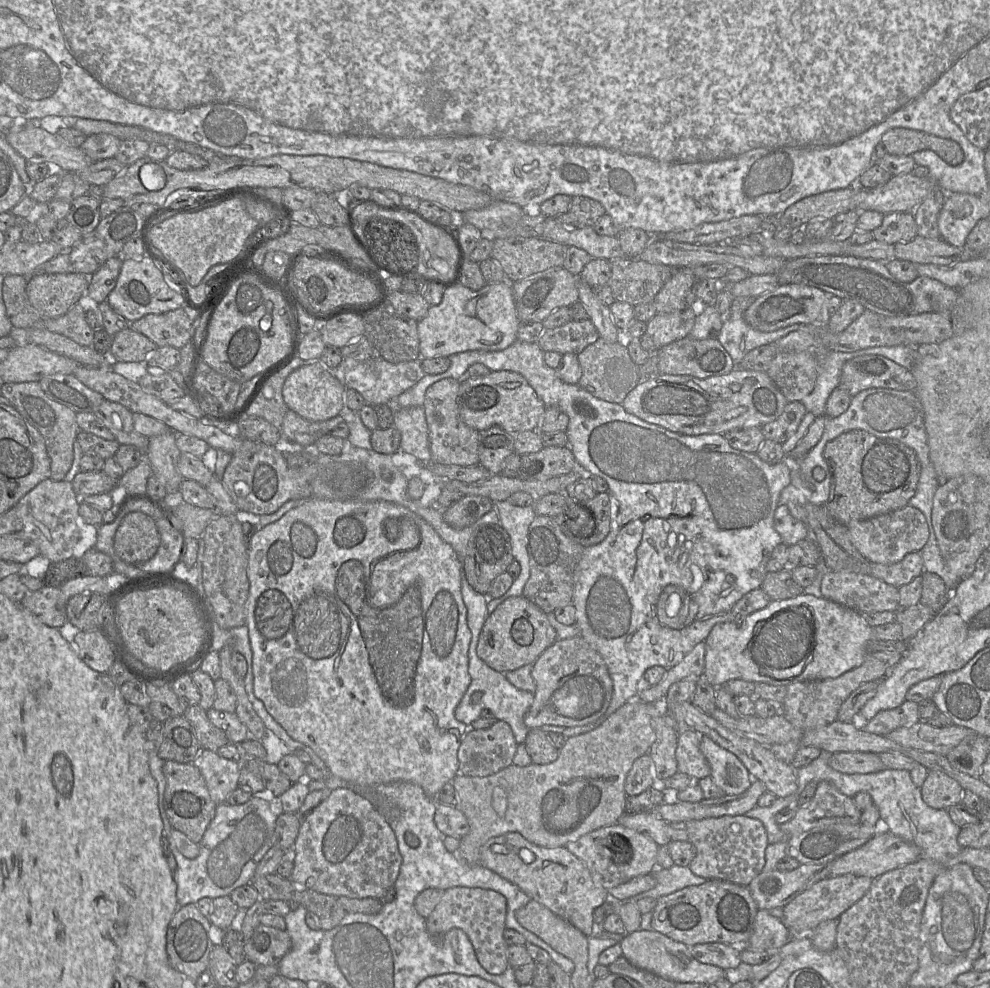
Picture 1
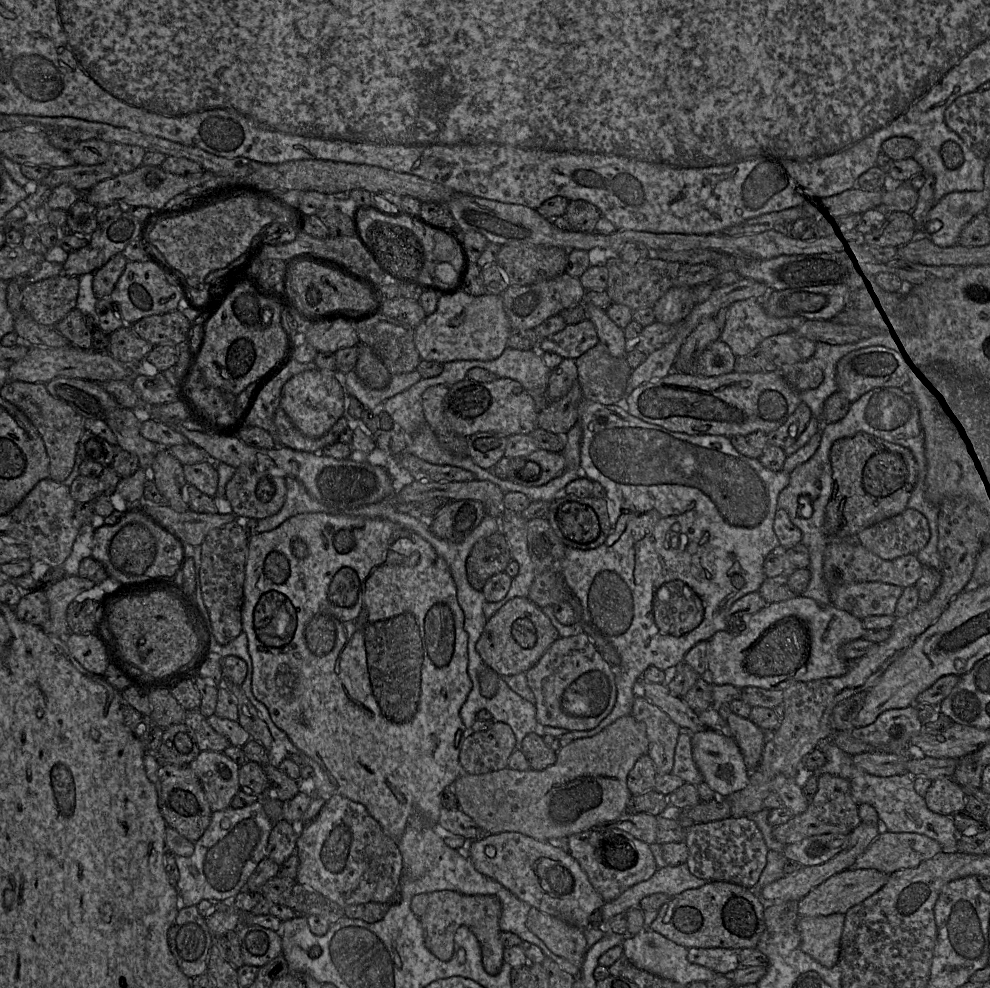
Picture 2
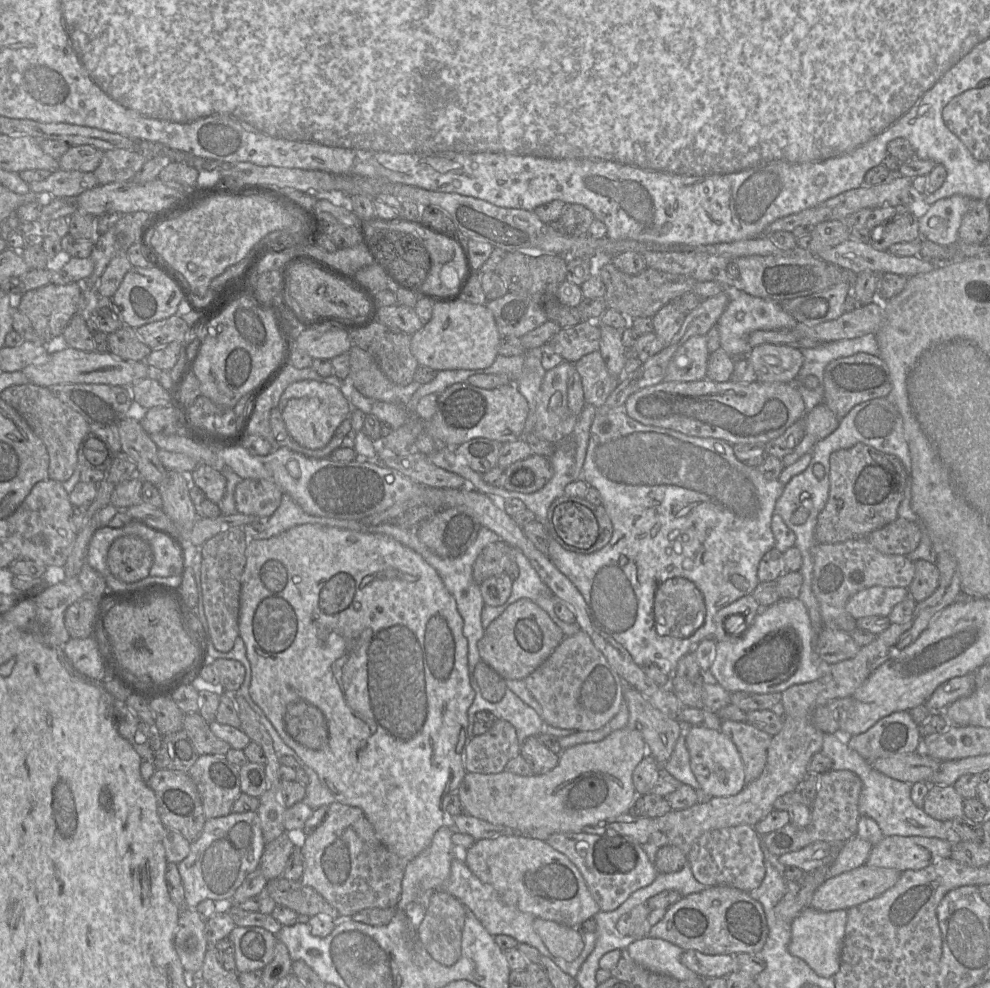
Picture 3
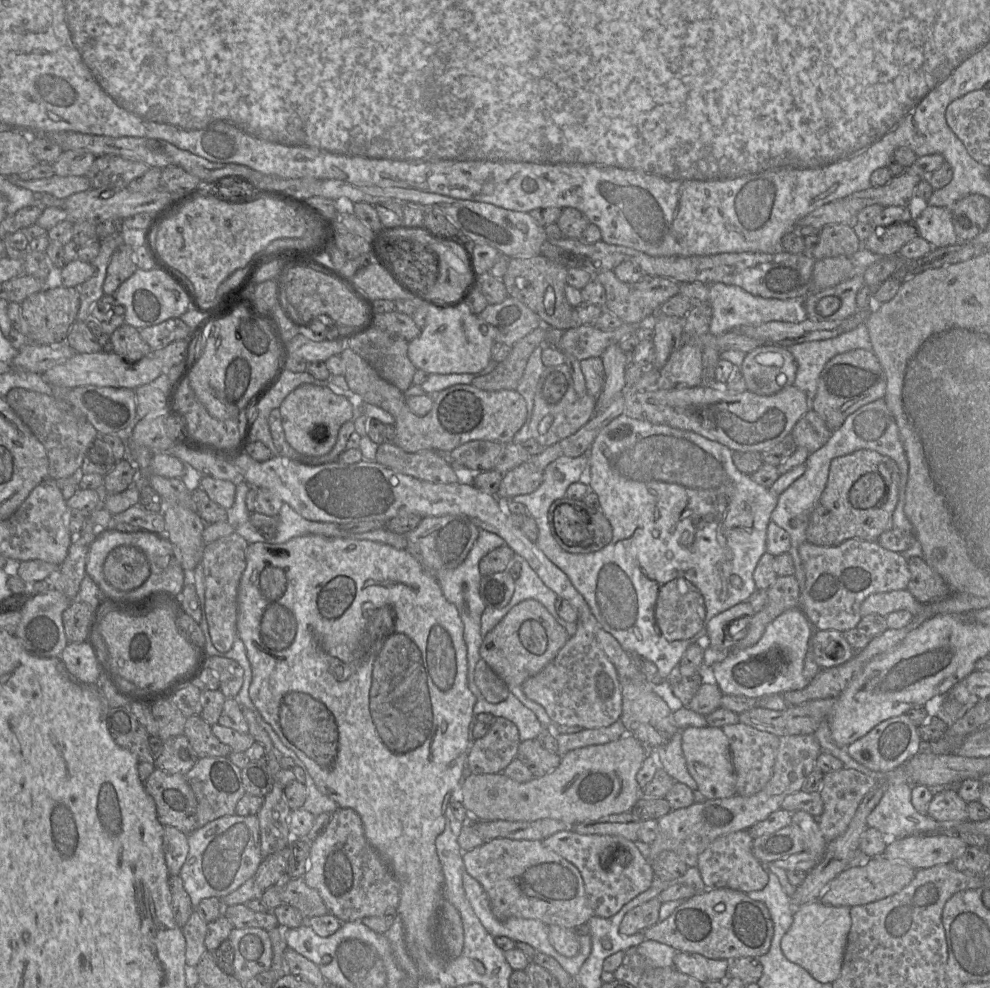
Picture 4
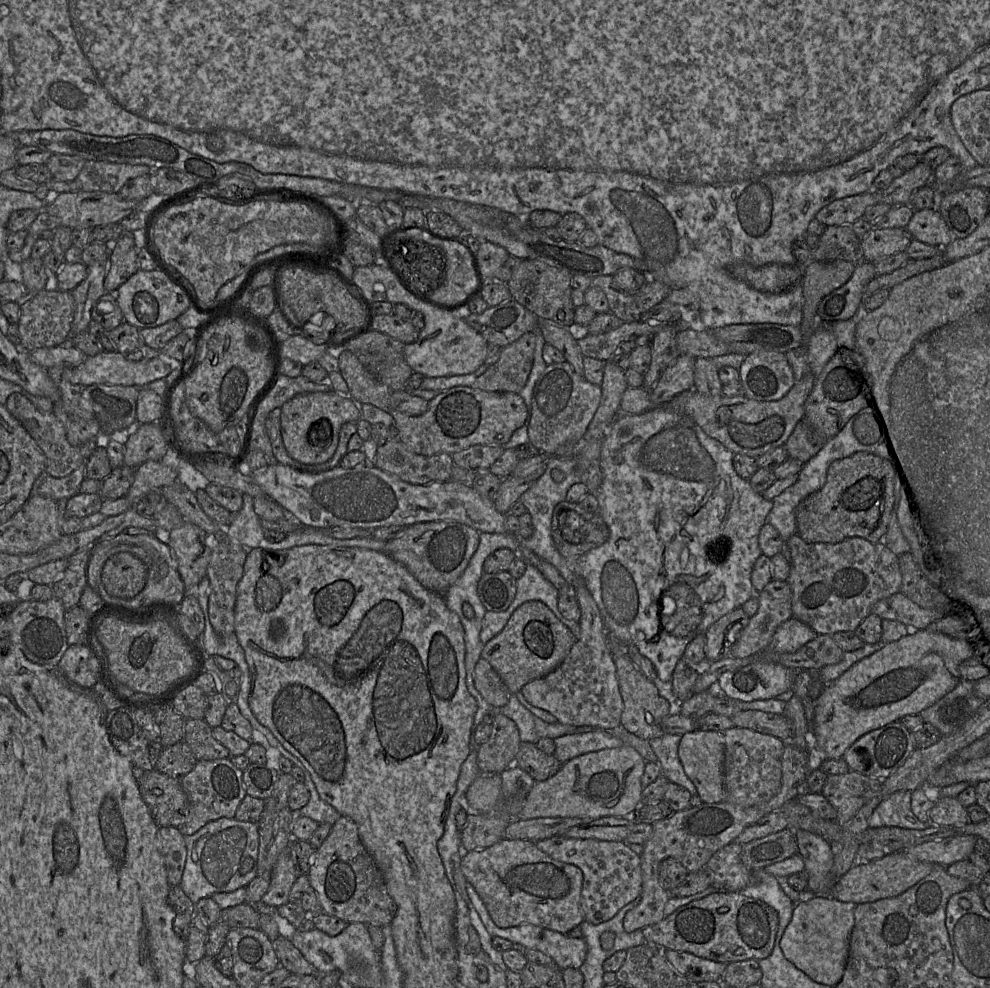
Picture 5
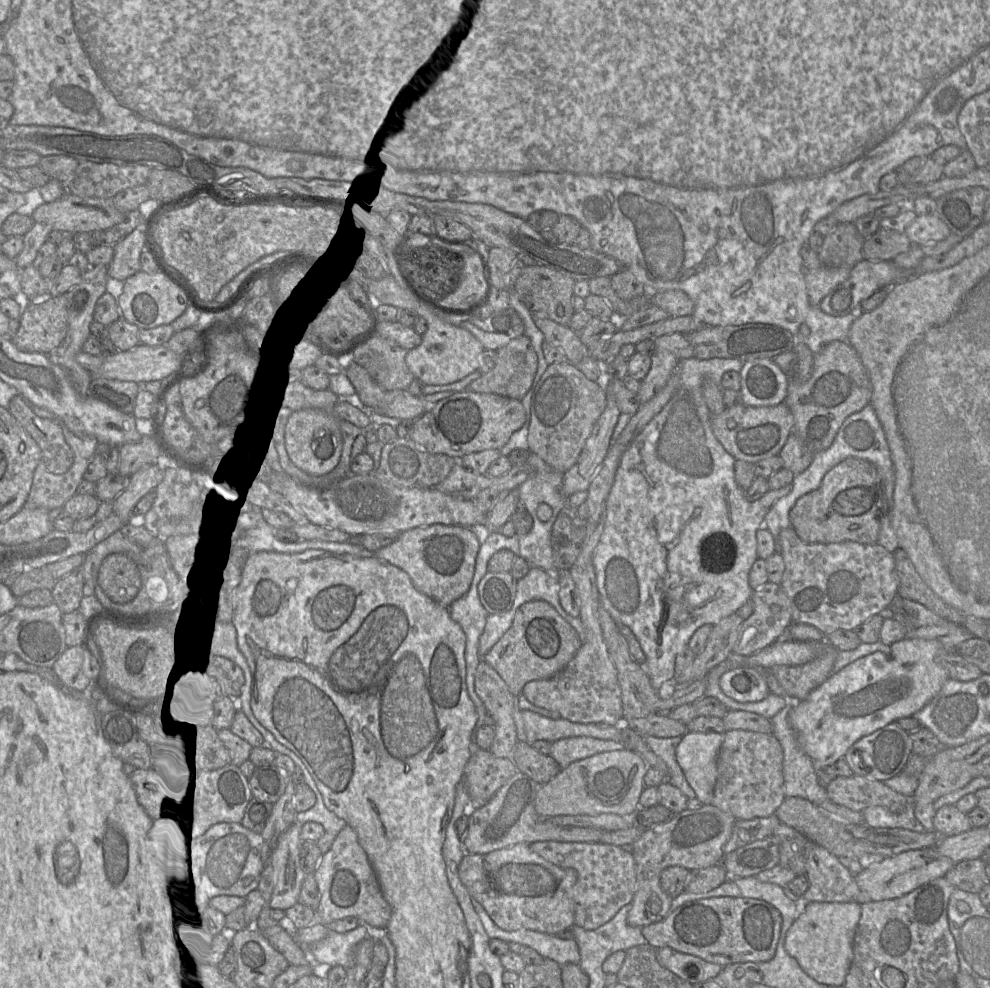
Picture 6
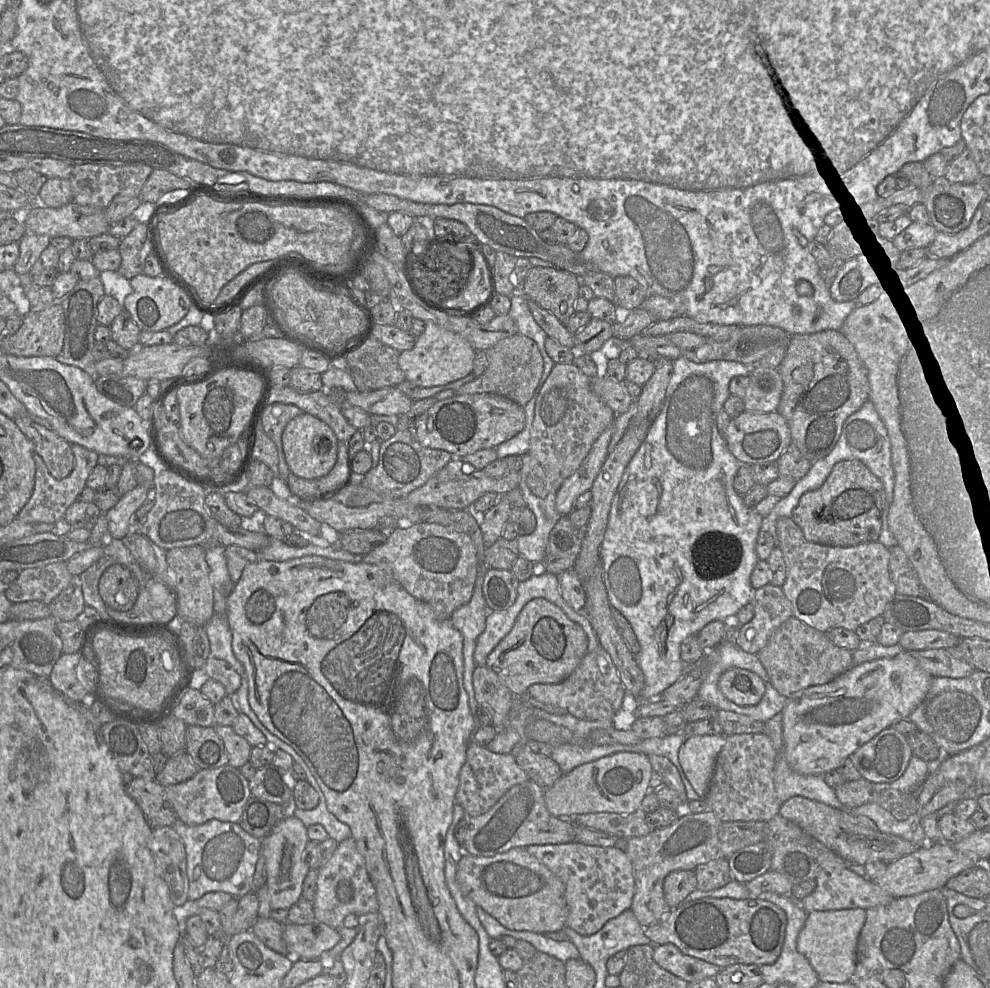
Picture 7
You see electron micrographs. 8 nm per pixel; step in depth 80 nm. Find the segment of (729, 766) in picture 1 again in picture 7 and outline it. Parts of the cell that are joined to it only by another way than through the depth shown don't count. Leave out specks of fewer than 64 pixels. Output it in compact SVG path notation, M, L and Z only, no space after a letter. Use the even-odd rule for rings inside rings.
M725 735L690 736L679 749L680 765L702 799L710 787L716 759L725 741Z

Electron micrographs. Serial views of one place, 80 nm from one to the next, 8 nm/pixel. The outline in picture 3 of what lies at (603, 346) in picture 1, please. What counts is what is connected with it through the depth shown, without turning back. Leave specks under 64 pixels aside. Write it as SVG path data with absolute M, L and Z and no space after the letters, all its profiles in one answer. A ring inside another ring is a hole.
M600 350L583 356L575 367L582 380L586 404L596 408L603 406L620 379L610 374Z

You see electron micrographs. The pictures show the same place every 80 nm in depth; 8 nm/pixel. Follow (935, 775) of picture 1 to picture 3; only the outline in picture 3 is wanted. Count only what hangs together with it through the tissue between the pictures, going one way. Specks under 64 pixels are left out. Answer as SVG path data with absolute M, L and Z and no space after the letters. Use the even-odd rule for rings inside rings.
M931 784L923 810L936 820L950 823L953 819L964 816L964 799L952 785Z

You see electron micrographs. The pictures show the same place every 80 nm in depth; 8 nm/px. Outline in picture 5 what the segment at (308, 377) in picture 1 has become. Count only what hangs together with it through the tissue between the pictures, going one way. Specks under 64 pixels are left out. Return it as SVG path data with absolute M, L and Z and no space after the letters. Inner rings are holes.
M310 392L294 396L281 406L281 433L288 454L296 461L304 464L321 464L328 461L338 445L339 431L346 422L357 422L361 418L361 403L354 401L349 393Z

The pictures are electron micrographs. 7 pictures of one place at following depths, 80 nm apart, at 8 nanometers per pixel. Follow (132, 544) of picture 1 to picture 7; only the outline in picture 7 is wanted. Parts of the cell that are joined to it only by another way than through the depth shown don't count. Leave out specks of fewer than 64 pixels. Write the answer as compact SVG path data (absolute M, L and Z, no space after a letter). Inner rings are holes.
M118 563L104 570L98 590L105 605L120 612L132 609L138 598L138 582L135 576Z

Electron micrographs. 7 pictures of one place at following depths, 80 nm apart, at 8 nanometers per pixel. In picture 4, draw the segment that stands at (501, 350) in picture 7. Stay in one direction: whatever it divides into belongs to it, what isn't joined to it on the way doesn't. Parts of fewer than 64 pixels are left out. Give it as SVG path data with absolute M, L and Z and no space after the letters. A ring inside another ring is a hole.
M541 325L512 346L509 356L490 373L477 377L472 385L480 390L516 390L534 349L548 344L548 330Z

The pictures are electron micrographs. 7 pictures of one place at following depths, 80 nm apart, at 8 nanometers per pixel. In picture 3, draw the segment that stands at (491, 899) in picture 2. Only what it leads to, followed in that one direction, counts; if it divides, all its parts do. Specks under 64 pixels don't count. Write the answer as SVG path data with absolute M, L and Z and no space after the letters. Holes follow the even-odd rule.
M435 890L429 897L425 915L417 928L418 937L431 957L444 966L455 964L461 957L461 938L466 914L467 907L446 891Z

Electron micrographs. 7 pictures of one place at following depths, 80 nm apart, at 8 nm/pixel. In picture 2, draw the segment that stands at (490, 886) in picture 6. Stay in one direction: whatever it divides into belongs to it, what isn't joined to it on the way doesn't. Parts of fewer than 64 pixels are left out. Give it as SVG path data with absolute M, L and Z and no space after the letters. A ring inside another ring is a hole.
M503 832L484 834L469 842L466 851L478 872L499 882L531 907L582 930L588 928L592 912L606 903L578 861L555 842L539 841L519 832Z

